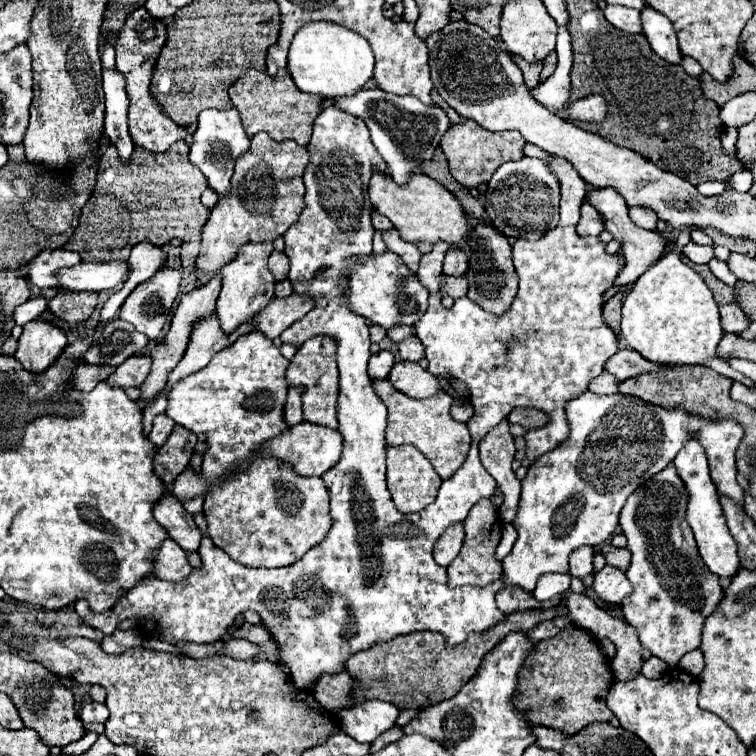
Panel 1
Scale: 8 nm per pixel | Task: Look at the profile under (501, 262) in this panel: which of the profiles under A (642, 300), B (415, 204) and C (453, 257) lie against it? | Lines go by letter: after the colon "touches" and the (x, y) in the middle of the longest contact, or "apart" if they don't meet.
A: apart
B: touches (467, 237)
C: touches (467, 262)

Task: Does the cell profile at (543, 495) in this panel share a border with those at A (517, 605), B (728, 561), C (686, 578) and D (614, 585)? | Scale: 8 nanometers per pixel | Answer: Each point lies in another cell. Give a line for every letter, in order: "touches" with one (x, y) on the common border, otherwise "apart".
A: touches (518, 585)
B: touches (700, 446)
C: touches (635, 490)
D: apart

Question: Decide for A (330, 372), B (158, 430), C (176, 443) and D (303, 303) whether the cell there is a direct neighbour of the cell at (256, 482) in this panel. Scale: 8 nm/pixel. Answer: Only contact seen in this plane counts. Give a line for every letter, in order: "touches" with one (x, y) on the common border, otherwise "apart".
A: touches (284, 376)
B: touches (169, 417)
C: touches (186, 427)
D: touches (262, 334)

